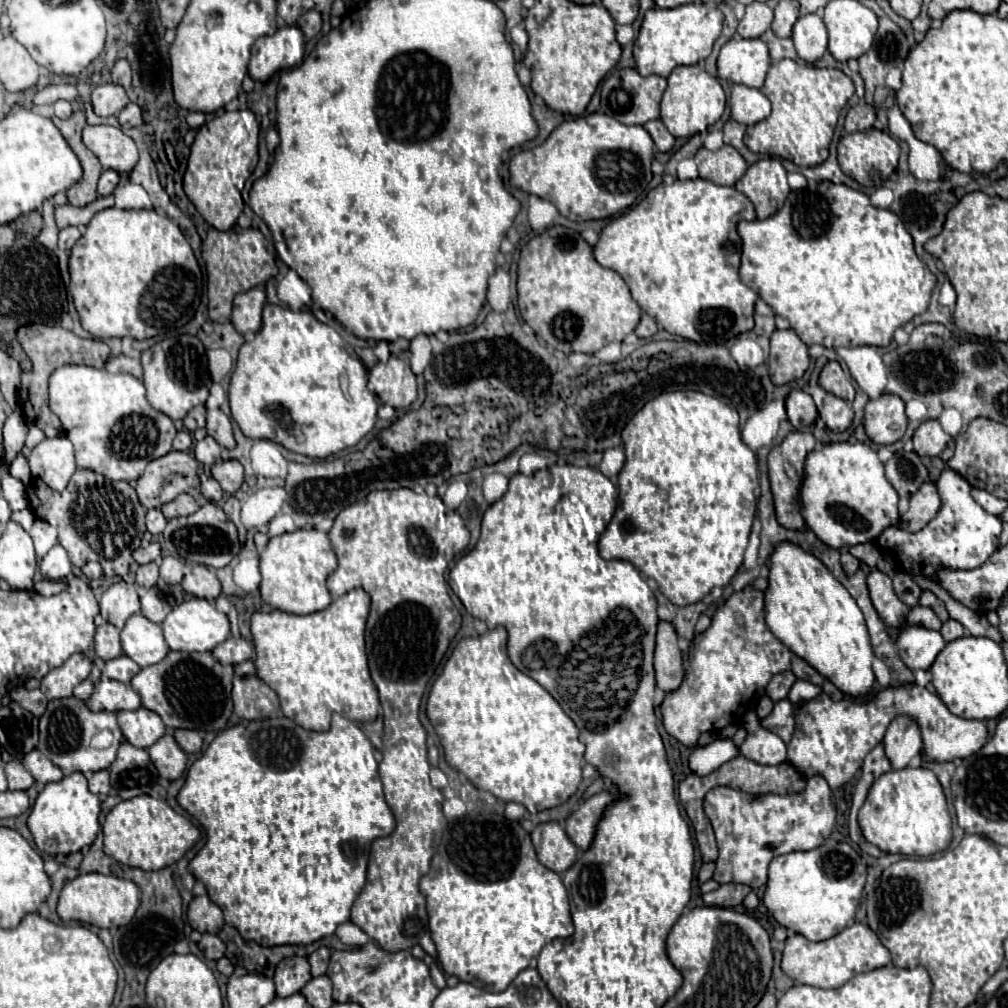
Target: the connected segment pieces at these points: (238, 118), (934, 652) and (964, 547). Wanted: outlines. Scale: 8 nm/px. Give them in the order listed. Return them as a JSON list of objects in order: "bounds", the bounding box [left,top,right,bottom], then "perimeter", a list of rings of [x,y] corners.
[{"bounds":[184,109,258,230],"perimeter":[[[249,109],[226,112],[200,126],[196,140],[190,146],[184,192],[202,218],[218,230],[234,228],[244,208],[236,184],[247,181],[258,164],[258,132],[258,120]]]},{"bounds":[896,624,946,670],"perimeter":[[[906,624],[896,636],[898,656],[912,670],[928,670],[944,644],[946,642],[942,640],[940,632],[920,624]]]},{"bounds":[876,468,1002,582],"perimeter":[[[946,468],[936,482],[938,494],[942,498],[942,508],[934,520],[930,520],[922,530],[908,532],[898,526],[886,528],[876,544],[882,552],[894,556],[898,566],[908,574],[926,576],[932,582],[938,582],[938,570],[974,570],[982,566],[992,552],[998,548],[998,538],[1002,532],[1002,522],[998,516],[984,512],[974,498],[970,496],[970,484],[958,476],[954,470]]]}]

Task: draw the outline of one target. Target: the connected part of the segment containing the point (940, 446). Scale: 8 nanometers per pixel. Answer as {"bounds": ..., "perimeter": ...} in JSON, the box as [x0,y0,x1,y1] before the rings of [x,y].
{"bounds":[912,420,950,458],"perimeter":[[[924,420],[912,436],[914,450],[920,458],[940,456],[942,450],[946,448],[948,440],[950,440],[950,436],[940,428],[938,420]]]}

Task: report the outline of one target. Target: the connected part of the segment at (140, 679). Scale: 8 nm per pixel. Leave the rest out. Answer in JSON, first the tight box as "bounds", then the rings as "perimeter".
{"bounds":[132,652,232,730],"perimeter":[[[168,652],[158,664],[142,668],[132,678],[132,688],[140,694],[142,706],[156,712],[168,728],[212,730],[226,726],[232,714],[232,666],[222,666],[212,652]]]}

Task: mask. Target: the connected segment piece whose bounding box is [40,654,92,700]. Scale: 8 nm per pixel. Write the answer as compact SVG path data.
M72 654L62 666L50 670L40 684L40 690L48 700L54 698L66 698L72 696L74 686L78 686L82 680L90 674L90 658L86 654Z

